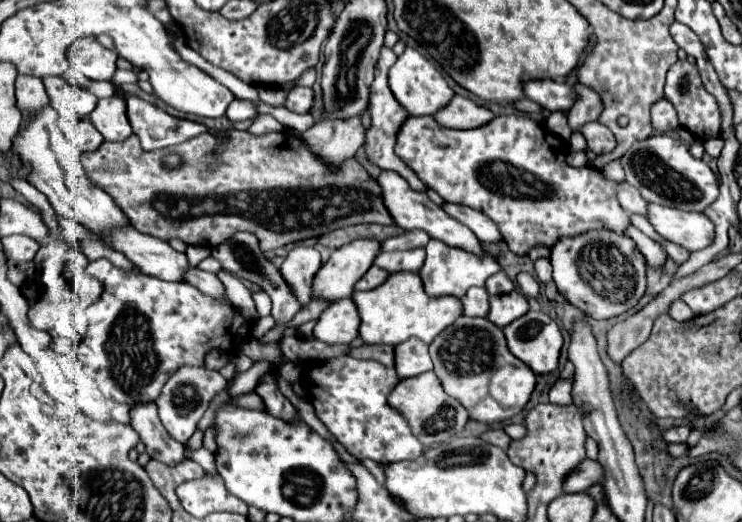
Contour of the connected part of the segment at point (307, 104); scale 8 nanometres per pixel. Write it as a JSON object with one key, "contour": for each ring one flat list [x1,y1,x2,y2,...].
{"contour":[[292,87,288,91,284,107,296,113,308,113,308,109,312,107,312,99,314,99,314,93,310,87]]}

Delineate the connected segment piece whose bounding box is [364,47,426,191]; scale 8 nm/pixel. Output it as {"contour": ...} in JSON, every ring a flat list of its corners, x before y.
{"contour":[[382,47,382,53,380,53,380,59,378,59,378,65,376,65,376,79,370,87,370,127,366,129,366,141,364,141,364,151,366,151,366,157,370,163,378,165,380,169,388,169,388,171,396,171,400,177,404,177,408,181,408,185,412,189,418,189,418,191,426,191,426,185,416,177,416,173,402,161,398,161,396,153,394,153,394,141,396,141,396,133,402,125,402,121,406,119,406,113,402,113,402,105,398,105,396,97,392,95,390,87,388,87,388,69,396,63,396,55,394,51]]}

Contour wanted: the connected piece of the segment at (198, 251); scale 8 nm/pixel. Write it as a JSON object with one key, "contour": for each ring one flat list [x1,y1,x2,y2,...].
{"contour":[[189,245,185,254,188,257,190,266,196,267,202,260,211,255,211,249,208,247]]}

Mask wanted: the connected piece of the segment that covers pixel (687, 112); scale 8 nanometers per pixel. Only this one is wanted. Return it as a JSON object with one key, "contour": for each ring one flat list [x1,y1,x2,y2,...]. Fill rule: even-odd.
{"contour":[[676,61,666,75,666,85,664,85,664,97,674,105,680,125,686,127,698,141,708,141,714,137,720,137,720,107,716,103,716,99,704,89,700,77,698,77,698,69,696,65,688,63,688,61]]}

